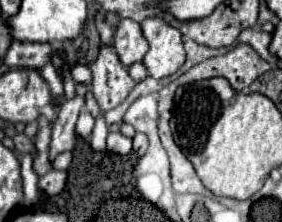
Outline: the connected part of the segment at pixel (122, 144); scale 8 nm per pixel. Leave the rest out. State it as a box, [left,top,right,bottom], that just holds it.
[108,132,132,154]

